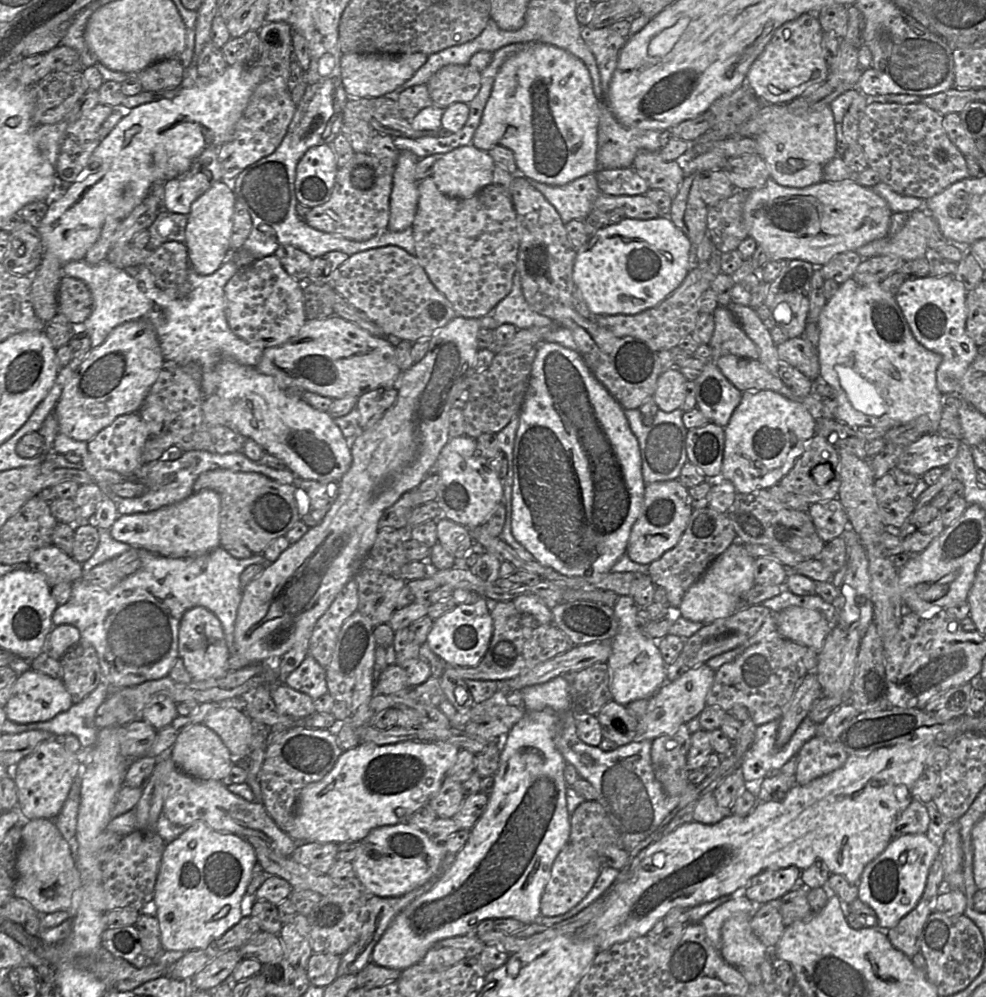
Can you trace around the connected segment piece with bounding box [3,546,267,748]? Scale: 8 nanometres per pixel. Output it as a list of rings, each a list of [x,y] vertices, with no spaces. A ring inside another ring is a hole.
[[[223,547],[193,557],[171,558],[153,554],[145,549],[140,552],[143,566],[134,574],[127,576],[120,584],[111,590],[104,590],[87,583],[82,578],[72,583],[70,599],[63,605],[58,605],[52,621],[54,626],[70,624],[77,627],[81,638],[88,641],[96,649],[102,672],[102,682],[85,699],[73,704],[67,711],[57,714],[44,722],[17,724],[7,719],[3,733],[18,734],[30,730],[45,730],[61,739],[65,735],[75,735],[83,748],[93,747],[97,740],[99,728],[95,725],[98,708],[108,698],[111,688],[136,686],[149,680],[157,680],[168,676],[176,659],[179,657],[179,627],[184,613],[196,606],[202,606],[213,612],[222,624],[230,654],[234,653],[234,629],[237,611],[242,598],[240,583],[241,573],[250,565],[267,564],[262,554],[254,554],[246,559],[233,557]]]

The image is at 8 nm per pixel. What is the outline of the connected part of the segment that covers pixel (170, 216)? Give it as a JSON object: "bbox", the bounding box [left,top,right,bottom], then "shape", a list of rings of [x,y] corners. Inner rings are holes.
{"bbox":[146,211,188,250],"shape":[[[160,211],[156,220],[148,228],[150,240],[146,248],[153,250],[171,241],[185,243],[187,223],[188,215]]]}

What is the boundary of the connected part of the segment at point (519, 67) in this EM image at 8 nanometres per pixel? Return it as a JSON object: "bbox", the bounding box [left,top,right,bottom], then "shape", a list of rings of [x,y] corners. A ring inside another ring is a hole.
{"bbox":[471,42,599,186],"shape":[[[536,42],[513,54],[501,65],[494,80],[492,91],[483,111],[480,124],[474,133],[471,145],[485,152],[490,151],[497,145],[504,146],[513,152],[518,168],[518,174],[523,175],[529,180],[559,186],[597,171],[596,152],[598,125],[599,99],[594,94],[591,76],[585,64],[579,58],[564,49],[558,48],[554,45]]]}

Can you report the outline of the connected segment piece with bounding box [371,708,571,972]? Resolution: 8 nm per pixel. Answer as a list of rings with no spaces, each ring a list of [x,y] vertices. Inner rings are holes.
[[[551,708],[526,711],[507,733],[502,742],[499,766],[487,807],[469,838],[458,851],[448,868],[443,868],[430,890],[406,906],[391,922],[373,949],[371,961],[377,965],[403,971],[419,963],[427,951],[446,938],[475,933],[479,923],[486,919],[515,918],[524,925],[538,921],[540,901],[548,882],[552,865],[570,840],[571,814],[567,809],[564,778],[567,762],[555,746],[560,717]]]

